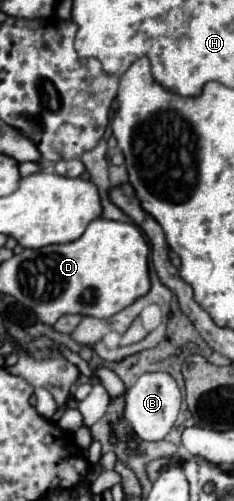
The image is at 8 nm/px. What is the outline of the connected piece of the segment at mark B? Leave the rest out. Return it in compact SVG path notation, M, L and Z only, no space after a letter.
M144 373L134 387L126 391L126 405L124 405L124 419L132 427L132 431L142 441L160 441L166 433L174 427L176 417L180 413L182 395L176 381L168 373Z

